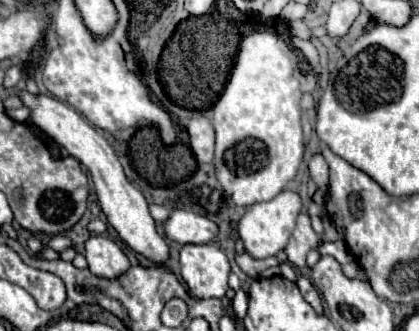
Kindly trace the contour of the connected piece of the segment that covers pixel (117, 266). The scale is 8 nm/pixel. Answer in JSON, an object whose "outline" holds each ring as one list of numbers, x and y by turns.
{"outline":[[91,236,85,242,85,258,89,270,103,278,117,278,131,266,123,250,105,236]]}

